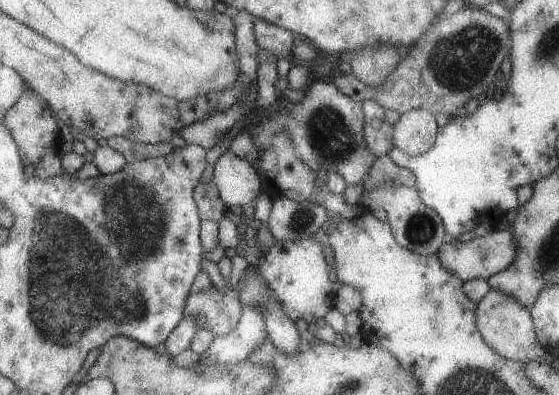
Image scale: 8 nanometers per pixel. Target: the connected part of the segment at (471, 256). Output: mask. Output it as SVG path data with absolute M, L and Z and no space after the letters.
M493 229L483 237L474 237L467 243L453 241L444 244L436 254L441 261L441 265L445 265L447 271L451 271L453 275L461 277L461 281L471 281L471 279L488 279L493 275L506 269L513 263L515 255L517 255L517 237L513 237L513 233L509 229Z

